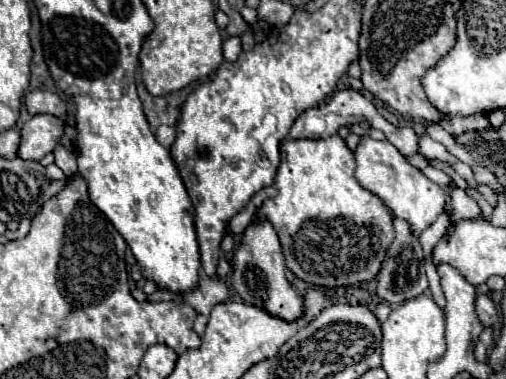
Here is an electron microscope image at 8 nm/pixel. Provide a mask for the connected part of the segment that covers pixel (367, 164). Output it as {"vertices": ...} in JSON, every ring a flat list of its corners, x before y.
{"vertices":[[368,135,360,139,356,147,356,179,368,191,380,195,398,219,406,219,416,237,420,237,420,233,430,227,446,207,446,189,430,181,418,167,410,165,388,141,374,141]]}

